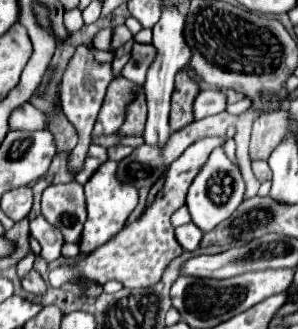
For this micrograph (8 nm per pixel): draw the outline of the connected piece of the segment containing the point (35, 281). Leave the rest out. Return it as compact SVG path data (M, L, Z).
M32 269L24 279L22 279L22 287L34 295L44 295L46 293L46 283L40 277L40 273L36 269Z

